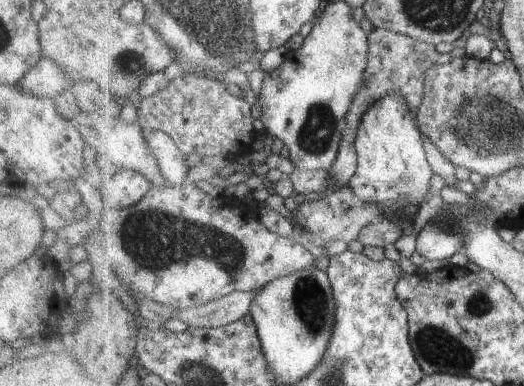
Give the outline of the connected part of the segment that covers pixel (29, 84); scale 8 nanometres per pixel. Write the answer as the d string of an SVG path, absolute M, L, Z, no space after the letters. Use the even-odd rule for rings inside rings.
M40 56L36 65L26 72L16 86L20 86L26 94L40 96L40 98L53 98L63 89L69 89L73 85L72 80L48 58Z

